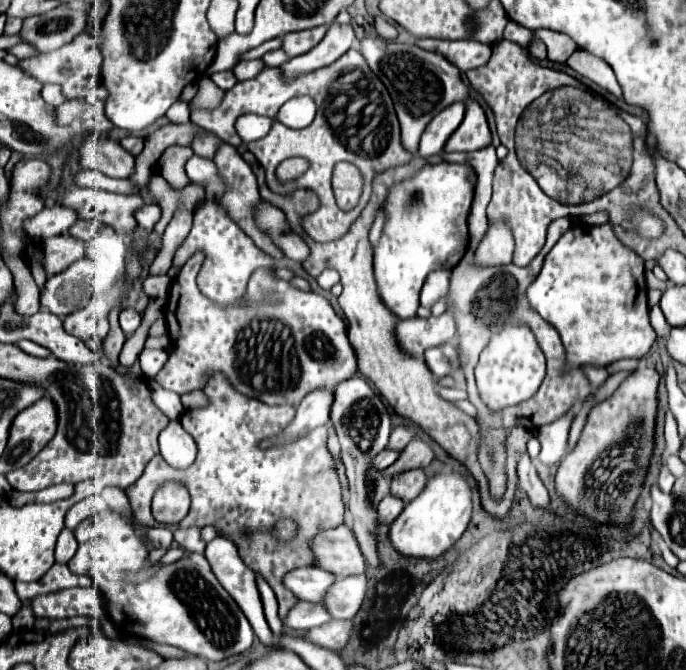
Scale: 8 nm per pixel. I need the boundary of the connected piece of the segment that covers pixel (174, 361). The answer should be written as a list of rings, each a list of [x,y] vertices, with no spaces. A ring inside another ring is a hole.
[[[197,252],[192,258],[188,258],[188,262],[182,266],[180,274],[172,282],[170,298],[166,304],[166,324],[174,344],[174,352],[170,354],[164,368],[156,374],[156,382],[160,386],[176,394],[186,394],[186,392],[198,390],[204,384],[204,372],[212,370],[212,372],[224,372],[238,392],[250,394],[250,398],[256,398],[264,404],[298,406],[308,392],[316,388],[330,388],[356,374],[356,354],[348,342],[346,324],[334,312],[334,308],[324,296],[314,292],[302,292],[290,282],[276,278],[276,268],[258,268],[250,276],[250,284],[248,284],[248,298],[254,304],[246,308],[232,308],[232,306],[222,308],[210,302],[208,298],[204,298],[204,294],[196,286],[196,274],[204,258],[202,252]],[[262,320],[280,322],[290,334],[286,340],[288,344],[284,342],[282,344],[248,344],[248,336],[250,336],[248,330],[252,330],[254,322],[262,322]]]

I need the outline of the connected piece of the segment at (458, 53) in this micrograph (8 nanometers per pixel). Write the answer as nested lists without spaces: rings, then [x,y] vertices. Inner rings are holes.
[[[420,38],[416,42],[420,48],[430,52],[440,52],[462,72],[478,68],[488,62],[490,46],[476,40],[436,40],[436,38]]]

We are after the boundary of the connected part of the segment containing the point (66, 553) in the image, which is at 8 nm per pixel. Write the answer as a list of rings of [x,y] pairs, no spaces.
[[[64,528],[58,536],[58,542],[56,542],[56,562],[68,564],[68,560],[72,558],[70,552],[76,552],[76,548],[78,548],[78,542],[76,542],[74,530]]]

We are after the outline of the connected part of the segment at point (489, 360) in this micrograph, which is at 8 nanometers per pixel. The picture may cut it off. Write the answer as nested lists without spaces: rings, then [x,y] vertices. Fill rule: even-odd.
[[[510,324],[492,336],[488,346],[480,354],[480,362],[476,366],[476,384],[482,400],[492,408],[500,410],[504,406],[512,406],[528,400],[536,394],[546,375],[546,359],[536,344],[536,336],[524,324]]]

